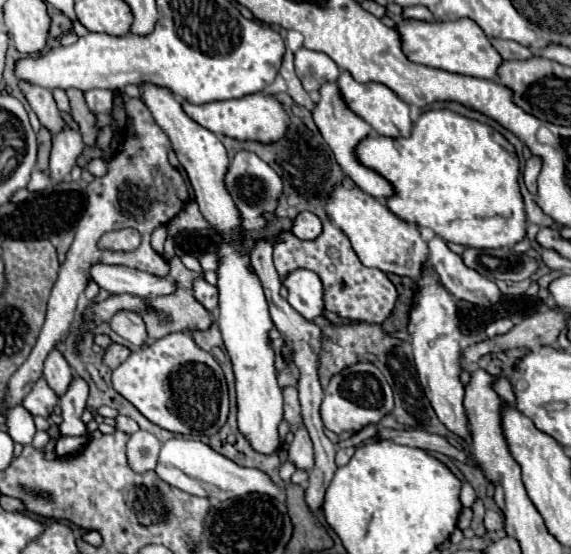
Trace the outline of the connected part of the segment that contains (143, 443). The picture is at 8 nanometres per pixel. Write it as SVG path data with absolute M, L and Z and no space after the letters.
M137 431L131 435L127 443L127 455L129 455L129 465L137 471L149 471L157 465L157 455L159 455L161 443L155 435L147 431Z

